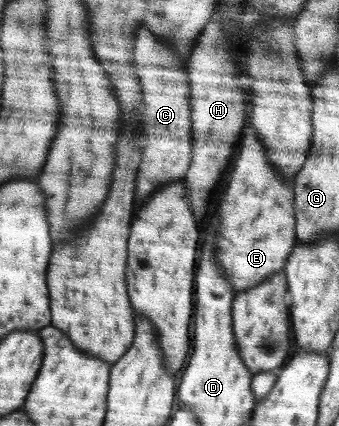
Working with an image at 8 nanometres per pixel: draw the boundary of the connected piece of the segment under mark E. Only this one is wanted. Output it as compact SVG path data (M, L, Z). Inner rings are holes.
M248 127L244 133L240 152L234 161L234 170L231 172L230 183L223 199L218 203L218 217L220 225L216 230L217 260L224 273L230 278L234 292L246 291L250 287L260 284L278 271L284 270L286 258L291 256L292 246L296 242L296 220L294 220L294 184L295 180L284 180L280 171L268 161L268 146L264 146L256 129Z

